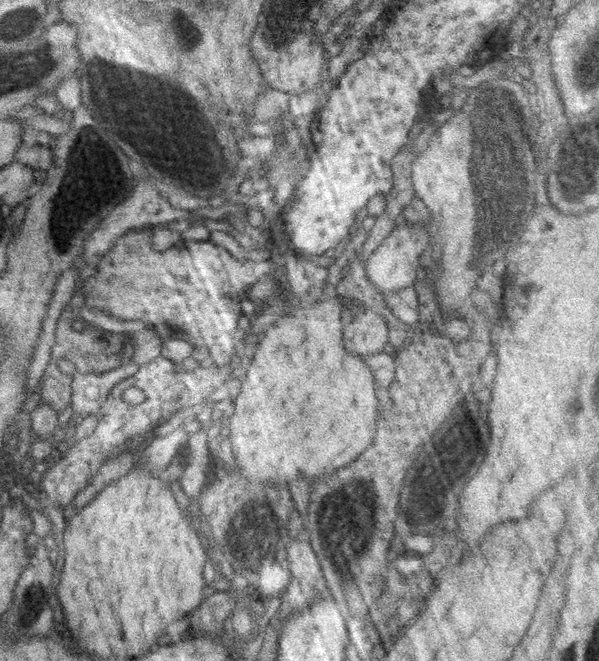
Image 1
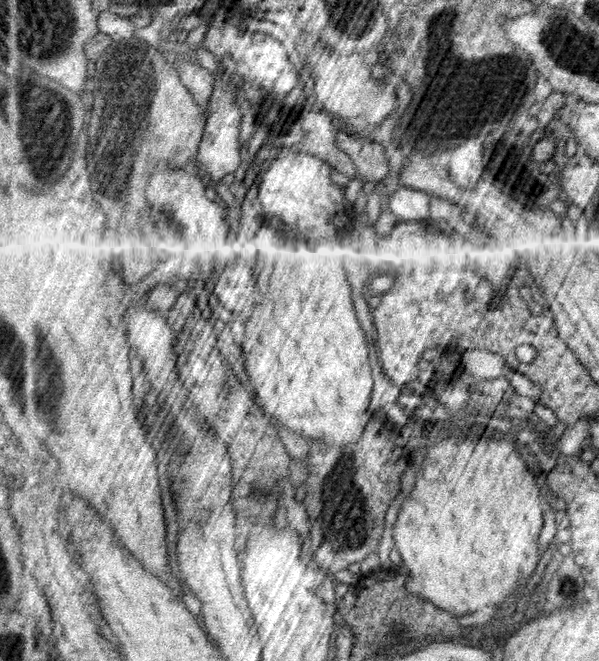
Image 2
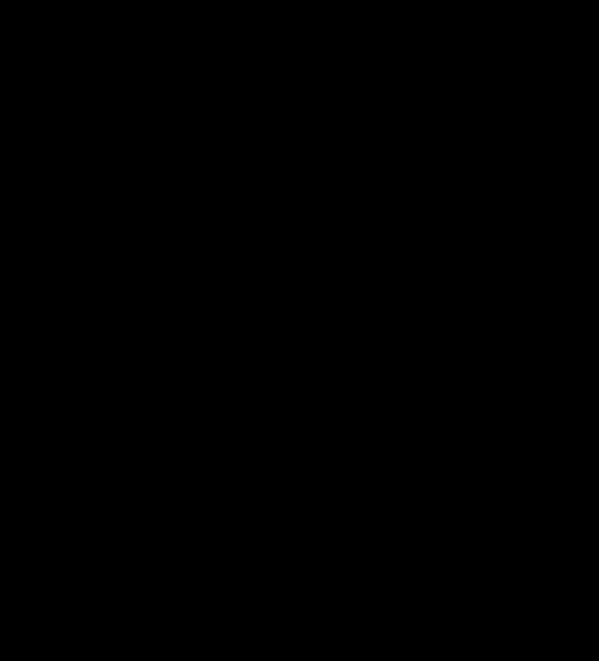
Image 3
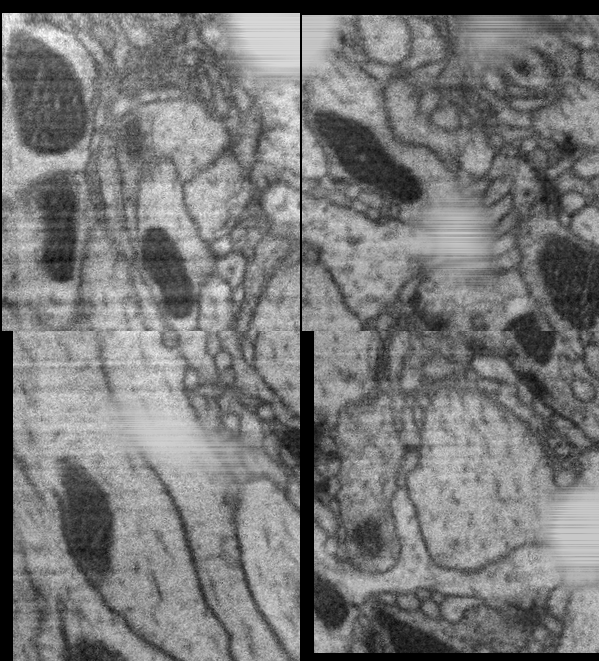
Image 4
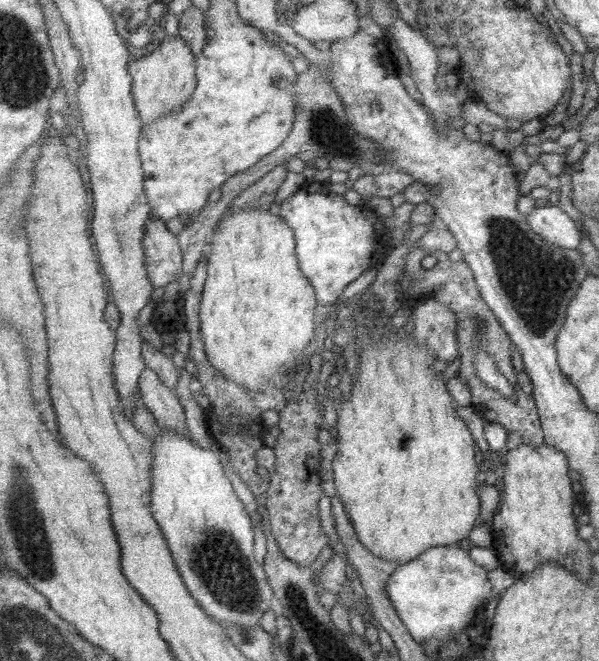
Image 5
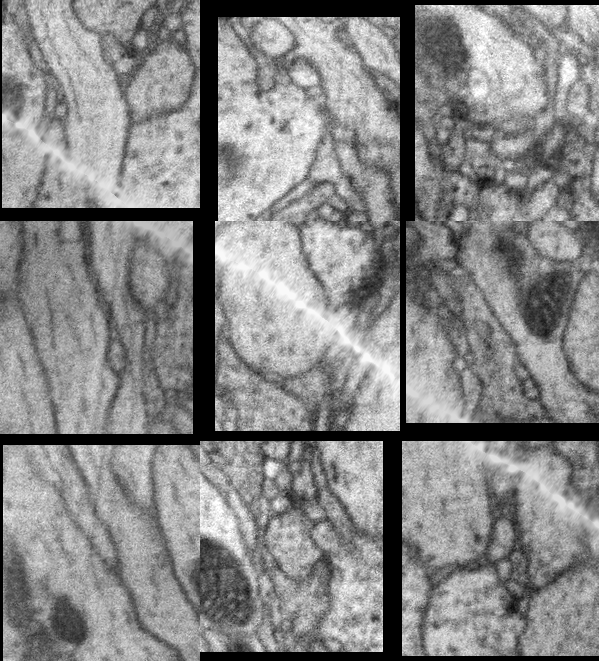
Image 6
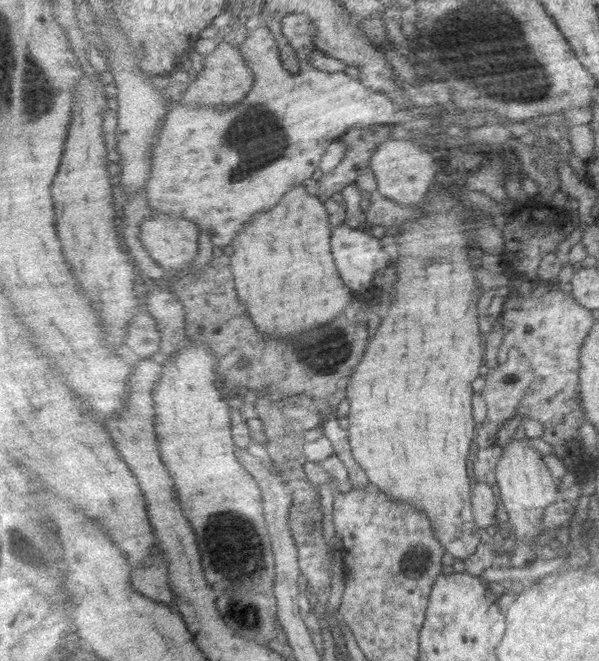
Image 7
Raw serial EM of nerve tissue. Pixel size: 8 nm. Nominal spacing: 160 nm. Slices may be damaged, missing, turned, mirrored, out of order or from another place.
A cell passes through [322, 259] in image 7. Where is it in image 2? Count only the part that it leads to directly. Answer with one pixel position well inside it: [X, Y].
[310, 360]

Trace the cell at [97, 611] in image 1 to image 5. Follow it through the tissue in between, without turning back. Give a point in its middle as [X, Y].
[407, 471]

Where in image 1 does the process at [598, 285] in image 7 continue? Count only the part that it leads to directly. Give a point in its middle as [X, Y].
[12, 185]

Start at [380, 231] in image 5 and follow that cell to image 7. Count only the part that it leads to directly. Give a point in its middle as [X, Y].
[358, 256]

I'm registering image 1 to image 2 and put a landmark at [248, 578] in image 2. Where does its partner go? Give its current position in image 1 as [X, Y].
[353, 604]

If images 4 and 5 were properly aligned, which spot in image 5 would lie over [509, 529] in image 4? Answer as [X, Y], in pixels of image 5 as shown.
[436, 537]

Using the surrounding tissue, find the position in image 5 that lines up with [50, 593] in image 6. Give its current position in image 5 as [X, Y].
[28, 542]

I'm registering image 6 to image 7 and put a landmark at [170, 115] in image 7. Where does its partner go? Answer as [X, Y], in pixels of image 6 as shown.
[121, 110]

